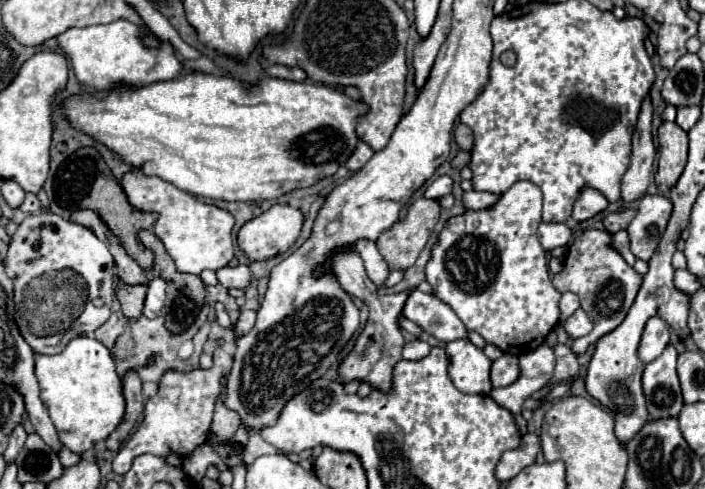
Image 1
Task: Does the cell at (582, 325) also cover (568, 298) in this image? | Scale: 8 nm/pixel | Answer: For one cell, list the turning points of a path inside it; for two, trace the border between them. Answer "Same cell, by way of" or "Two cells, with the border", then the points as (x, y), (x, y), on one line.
Two cells, with the border (563, 325), (580, 308)

